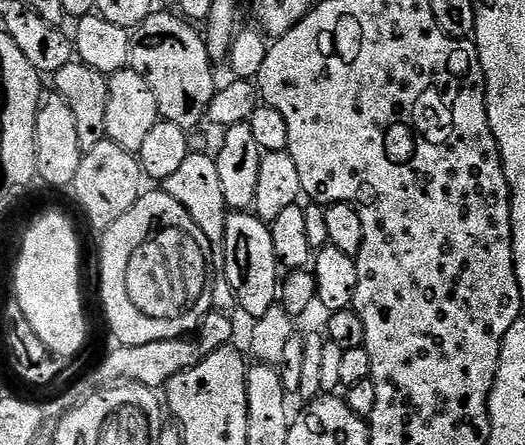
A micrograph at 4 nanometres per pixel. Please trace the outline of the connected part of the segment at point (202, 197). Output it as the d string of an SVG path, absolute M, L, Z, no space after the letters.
M190 152L187 160L183 160L182 166L172 176L167 176L163 189L166 194L170 194L175 200L179 200L179 204L183 204L183 208L187 208L191 220L195 220L195 224L199 224L199 232L203 232L203 236L207 236L211 270L216 275L213 278L213 310L217 312L236 311L238 304L231 292L231 284L227 284L227 276L224 274L225 229L231 211L227 200L223 197L223 187L216 157L212 153L197 154L197 152Z

